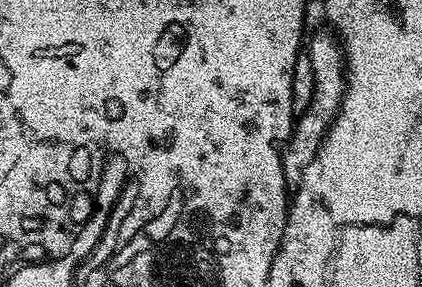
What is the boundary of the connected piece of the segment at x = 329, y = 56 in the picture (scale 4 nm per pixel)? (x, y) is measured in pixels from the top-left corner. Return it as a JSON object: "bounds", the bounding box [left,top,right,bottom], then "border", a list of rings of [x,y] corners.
{"bounds":[281,36,345,190],"border":[[[332,36],[317,37],[313,42],[308,42],[307,52],[311,59],[311,71],[315,71],[315,91],[311,95],[309,109],[296,118],[293,133],[285,142],[281,150],[281,162],[283,163],[283,175],[285,184],[290,190],[297,190],[303,179],[303,171],[311,159],[319,151],[321,142],[324,141],[327,132],[327,117],[321,114],[321,109],[336,111],[341,108],[341,97],[345,94],[345,74],[343,66],[343,49]]]}

